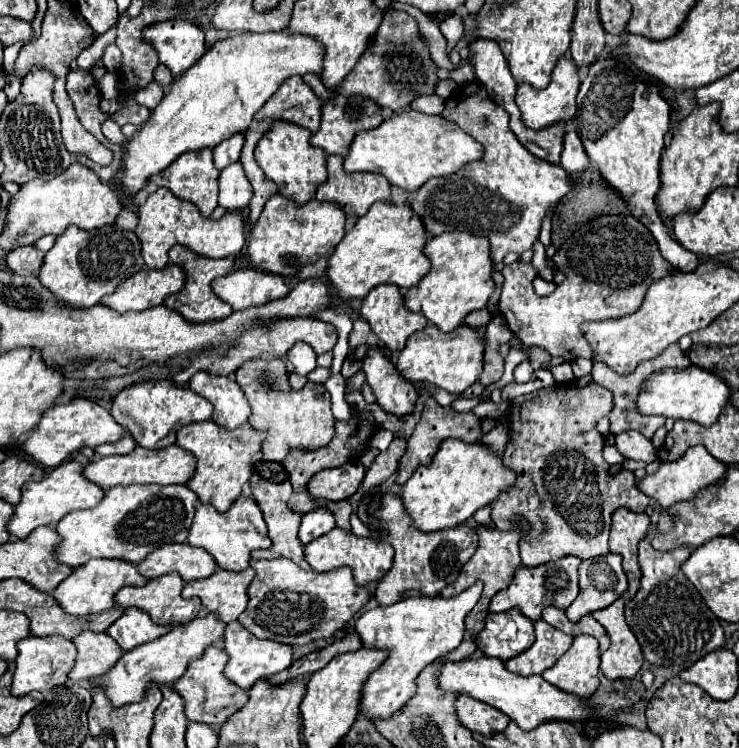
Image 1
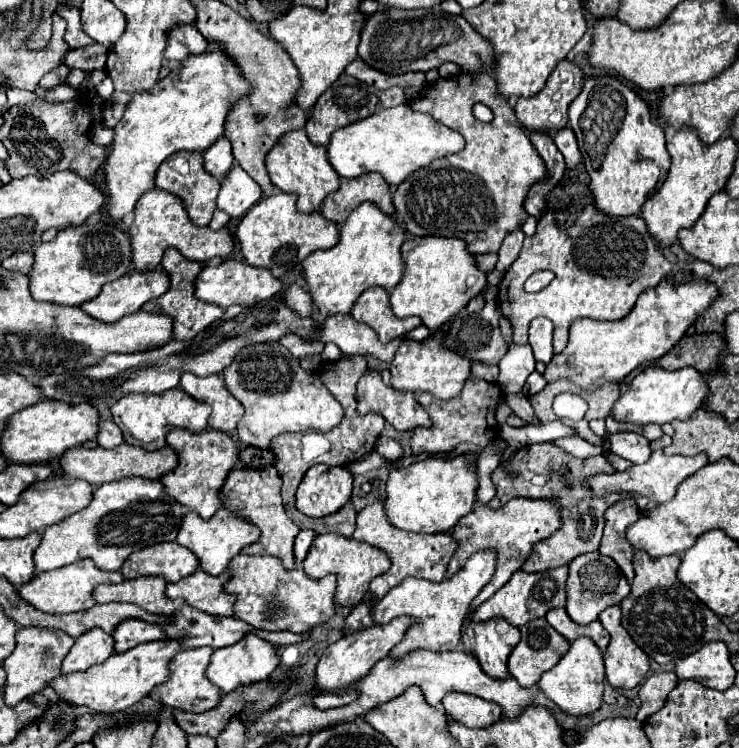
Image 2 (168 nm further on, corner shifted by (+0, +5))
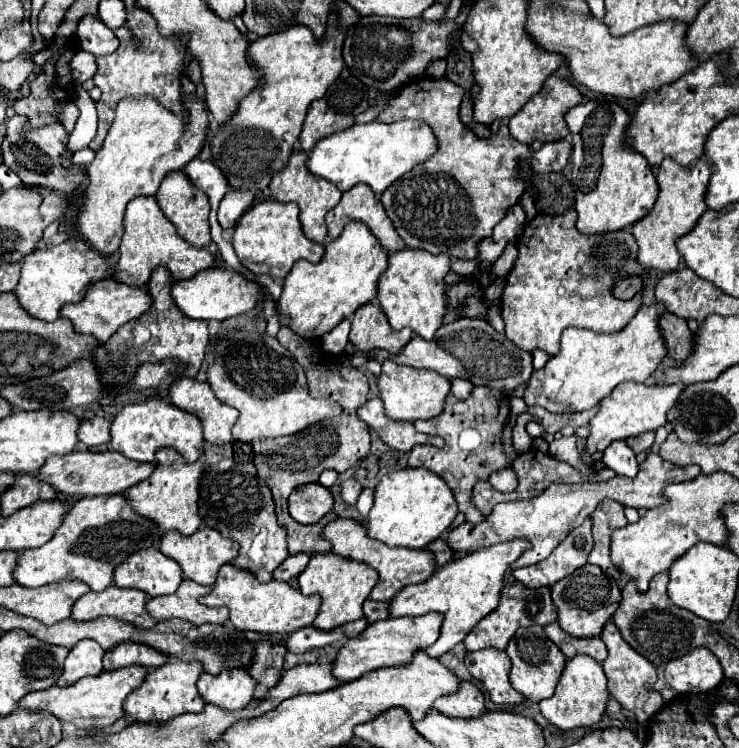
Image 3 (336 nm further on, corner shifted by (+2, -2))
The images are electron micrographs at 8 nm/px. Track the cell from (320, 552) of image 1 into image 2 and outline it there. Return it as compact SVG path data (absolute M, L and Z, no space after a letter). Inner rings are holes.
M337 534L317 536L309 548L305 562L303 562L303 570L309 578L323 578L327 574L337 576L335 604L339 604L339 606L357 606L367 594L369 582L373 578L385 574L389 570L389 566L391 566L389 556L385 552L381 552L379 548L373 548L369 544L361 544L351 538L343 538Z

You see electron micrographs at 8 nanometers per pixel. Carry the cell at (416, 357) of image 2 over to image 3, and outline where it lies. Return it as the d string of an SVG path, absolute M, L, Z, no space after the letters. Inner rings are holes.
M389 359L383 363L383 373L377 383L379 383L379 397L385 403L385 413L397 421L417 421L437 417L445 407L447 395L451 393L451 379L427 369L397 365L395 361Z

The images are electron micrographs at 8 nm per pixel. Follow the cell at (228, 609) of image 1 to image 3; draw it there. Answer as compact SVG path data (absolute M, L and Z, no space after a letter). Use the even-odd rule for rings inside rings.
M183 579L183 583L179 585L179 589L175 593L151 597L147 601L147 611L151 617L155 617L159 621L179 617L179 619L191 621L195 625L225 623L229 619L227 607L213 609L213 607L199 603L199 599L211 591L213 591L213 587L203 587L191 579Z

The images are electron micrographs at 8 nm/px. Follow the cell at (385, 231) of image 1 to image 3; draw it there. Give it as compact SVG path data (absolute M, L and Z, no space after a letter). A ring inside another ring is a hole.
M351 221L343 233L325 247L325 257L319 263L297 261L293 271L285 277L279 309L291 315L291 329L301 337L321 337L355 313L357 307L377 297L377 281L385 273L389 253L371 235L369 227Z

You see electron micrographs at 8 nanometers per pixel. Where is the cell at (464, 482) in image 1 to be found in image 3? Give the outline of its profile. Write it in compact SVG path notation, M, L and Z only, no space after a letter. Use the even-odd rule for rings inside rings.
M429 469L389 471L375 487L375 503L369 511L367 533L389 547L425 549L439 539L455 521L459 509L449 485Z

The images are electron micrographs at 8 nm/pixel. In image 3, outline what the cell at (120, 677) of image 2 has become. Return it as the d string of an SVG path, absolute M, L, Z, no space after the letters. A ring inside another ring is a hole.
M121 667L117 671L101 671L99 675L79 679L77 683L69 687L49 687L45 691L33 691L25 695L21 701L21 707L27 709L45 709L53 713L61 721L71 721L79 729L105 729L113 725L119 717L123 717L123 701L127 699L129 693L133 693L141 683L145 681L145 675L149 673L147 667Z

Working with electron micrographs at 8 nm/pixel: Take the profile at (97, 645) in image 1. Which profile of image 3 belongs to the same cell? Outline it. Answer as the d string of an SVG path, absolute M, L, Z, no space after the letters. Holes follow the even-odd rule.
M85 639L79 641L67 655L65 659L65 667L63 667L63 675L59 677L57 685L59 687L69 687L75 681L79 681L81 677L87 675L97 675L103 671L103 655L105 649L101 649L101 645L93 639Z

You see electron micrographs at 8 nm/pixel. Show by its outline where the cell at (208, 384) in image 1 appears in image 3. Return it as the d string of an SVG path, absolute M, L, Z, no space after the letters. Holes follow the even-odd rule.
M181 377L169 387L169 401L183 411L195 413L203 423L203 437L209 443L225 445L231 441L231 427L239 413L221 403L209 383L199 383L191 377Z

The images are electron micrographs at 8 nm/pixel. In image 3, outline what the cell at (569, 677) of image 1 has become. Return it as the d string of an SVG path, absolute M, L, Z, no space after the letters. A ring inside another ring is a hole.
M577 655L567 661L563 675L557 683L555 695L539 701L539 709L549 723L559 727L561 731L569 731L575 727L591 727L599 723L607 707L607 699L609 693L607 693L607 679L603 667L589 655Z

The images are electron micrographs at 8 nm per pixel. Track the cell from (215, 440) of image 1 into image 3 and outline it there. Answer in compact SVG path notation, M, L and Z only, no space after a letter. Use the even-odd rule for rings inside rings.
M173 447L159 449L155 461L157 467L153 475L125 493L129 497L129 503L133 503L133 509L137 509L137 513L153 519L161 529L179 529L183 535L193 535L203 523L199 515L199 485L205 473L205 465L201 461L187 463Z

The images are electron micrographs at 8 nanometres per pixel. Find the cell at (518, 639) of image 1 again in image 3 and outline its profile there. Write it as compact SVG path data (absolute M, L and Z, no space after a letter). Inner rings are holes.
M481 649L481 651L469 651L465 655L465 667L471 671L475 679L479 679L489 697L495 703L507 703L515 705L523 701L523 695L513 691L509 683L509 655L499 649Z

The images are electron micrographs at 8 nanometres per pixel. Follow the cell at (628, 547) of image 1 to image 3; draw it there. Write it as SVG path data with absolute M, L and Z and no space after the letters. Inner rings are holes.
M605 501L597 511L593 511L593 537L595 537L595 547L589 555L589 563L599 565L605 575L613 579L621 579L621 571L611 563L611 533L619 527L625 527L629 521L625 517L625 507L615 501Z

